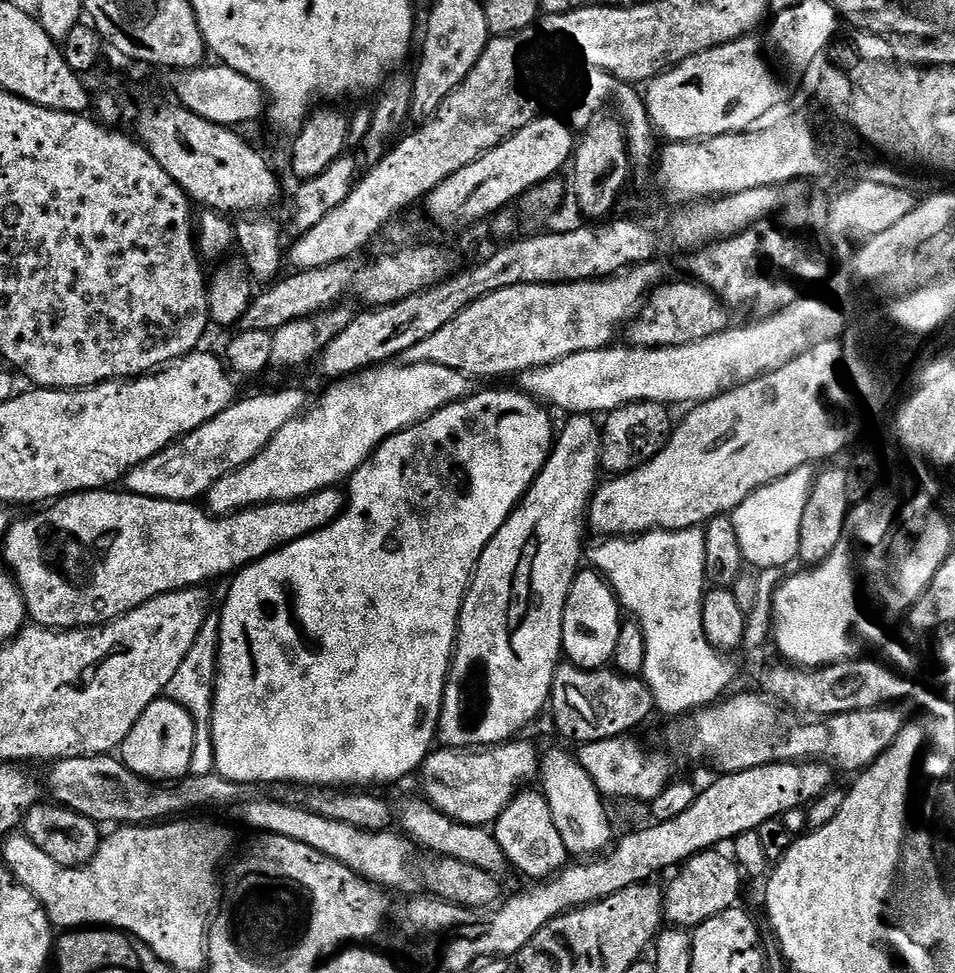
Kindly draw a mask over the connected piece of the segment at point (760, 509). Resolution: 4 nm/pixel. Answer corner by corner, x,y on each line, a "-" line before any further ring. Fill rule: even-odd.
802,466
758,491
752,492
730,513
734,534
738,534
738,546
742,546
745,565
756,568
784,568
799,555
798,534
802,528
802,513
806,510
806,498
812,488
814,468

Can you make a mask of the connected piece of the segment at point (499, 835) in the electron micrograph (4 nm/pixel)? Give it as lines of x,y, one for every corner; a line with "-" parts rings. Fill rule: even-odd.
522,790
502,810
494,825
494,835
498,846
502,846
504,859
509,865
512,864
524,876
529,876
529,881
543,882
556,875
561,868
569,863
570,854
562,842
562,834
558,834
558,826
554,826
554,818
550,814
550,802
546,802
543,791
528,792

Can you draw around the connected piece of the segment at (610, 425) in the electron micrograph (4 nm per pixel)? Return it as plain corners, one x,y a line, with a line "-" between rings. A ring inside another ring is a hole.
639,400
633,404
627,404
621,408
607,413
603,417
602,427
600,430
600,466
601,469
608,474
619,474
621,472
629,472
638,466
642,466
650,458
654,458
654,454
658,454
672,434
674,427
674,416
670,413
669,405
659,404
653,400

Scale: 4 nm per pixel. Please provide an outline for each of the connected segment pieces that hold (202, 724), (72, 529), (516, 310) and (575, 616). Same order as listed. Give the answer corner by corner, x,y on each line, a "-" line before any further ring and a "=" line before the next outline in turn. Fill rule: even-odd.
209,614
206,622
202,622
202,630
198,630
198,638
194,638
194,646
190,646
190,654
182,658
182,666
178,666
166,689
167,699
178,702
194,722
194,754
190,757
190,773
194,776
210,774
216,767
212,745
212,703
216,693
216,657
219,655
220,618
=
339,487
323,488
315,492
313,496
303,496
301,500
286,500
282,504
261,504
254,508
243,508
240,512
233,512
226,516
218,516
208,511
207,507
196,502
186,500
159,500
149,496
139,496
127,490
93,490
91,492
73,492
61,496
59,500
49,503
43,510
38,510
34,516
13,521
8,533
2,537
4,544
4,560
7,571
15,576
20,592
24,595
24,601
28,607
28,614
33,625
53,630
67,630
69,628
91,628
98,624
106,624
109,620
117,620
130,610
142,606
150,598
167,592
177,592
179,588
194,588
203,585
204,580
212,580
215,576
227,577
248,564
268,556
277,548
286,544
292,544
295,540
301,540
303,536
309,536
311,532
320,532
326,525
333,524
346,507
346,496
=
656,262
638,264
629,267
623,274
617,274
609,279
587,280
581,284
519,284
518,286
510,286
506,290
498,290
494,294
484,296
478,302
474,302
466,310
462,310
453,320
446,322
446,326
442,326
442,330
438,330
438,334
430,334
430,338
424,339
423,342
418,342
418,346
414,346
406,354
407,363
450,366
454,370
464,373
469,378
475,378
475,376
512,375
512,377
515,377
517,374
525,372
526,370
553,364
562,358
566,358
570,354
578,354
582,350
598,350
599,348
609,347
615,341
612,339
616,336
616,330
620,327
620,329
623,329
627,322
634,320
639,315
639,311
648,293
661,283
662,277
660,277
660,268
658,265
659,263
=
595,570
584,571
577,571
566,598
562,618
562,652
579,668
603,668
612,664
612,654
622,623
622,609
607,580

